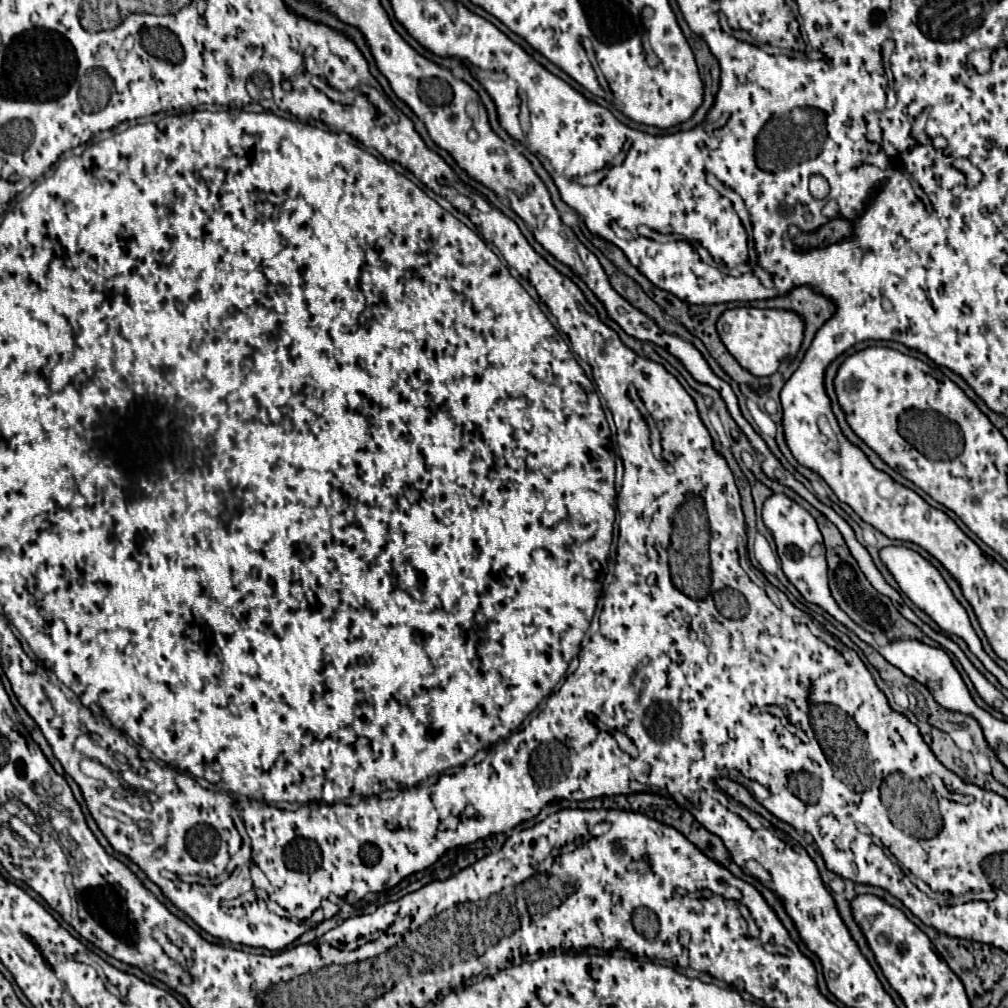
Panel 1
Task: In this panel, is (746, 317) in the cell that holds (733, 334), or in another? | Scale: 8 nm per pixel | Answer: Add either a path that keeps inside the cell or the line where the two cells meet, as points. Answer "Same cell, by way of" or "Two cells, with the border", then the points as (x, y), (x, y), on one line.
Same cell, by way of (742, 327)

